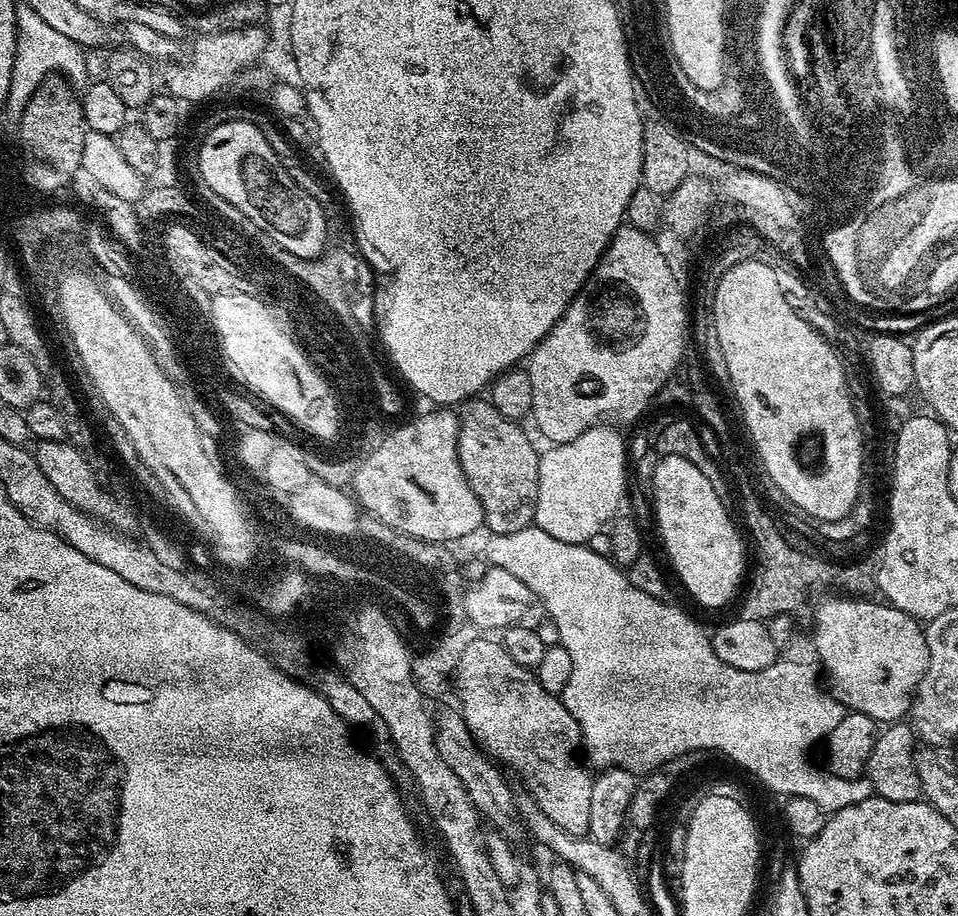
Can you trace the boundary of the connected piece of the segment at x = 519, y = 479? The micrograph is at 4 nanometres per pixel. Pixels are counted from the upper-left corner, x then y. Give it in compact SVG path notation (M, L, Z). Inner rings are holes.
M469 398L459 405L460 429L458 430L458 462L470 490L478 498L484 515L483 527L489 528L493 537L498 534L514 534L525 531L535 521L536 503L538 502L538 466L540 452L532 445L532 440L520 429L515 420L506 418L494 410L491 399Z

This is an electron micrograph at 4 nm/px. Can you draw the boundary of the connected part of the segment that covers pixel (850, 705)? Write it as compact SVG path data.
M848 598L852 600L824 600L816 608L816 621L812 624L812 644L816 647L816 656L824 663L824 668L828 671L828 684L833 696L839 704L843 704L845 709L853 712L861 712L866 714L871 720L877 722L896 722L907 714L908 708L913 707L914 697L916 695L916 687L920 685L922 674L928 665L928 647L926 646L926 638L924 637L924 629L921 621L915 620L914 617L908 616L902 610L893 608L887 602L879 602L875 604L872 600L858 600L862 598Z

